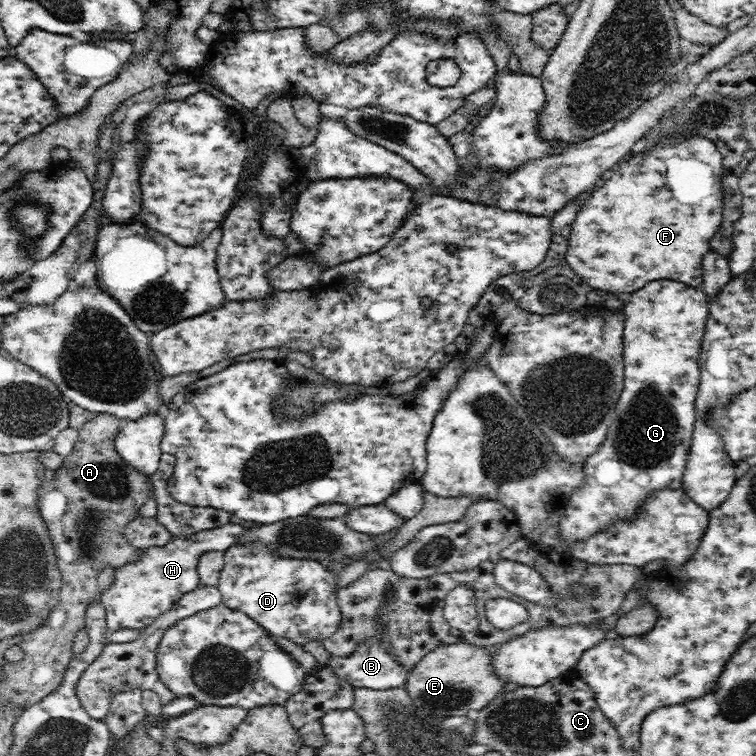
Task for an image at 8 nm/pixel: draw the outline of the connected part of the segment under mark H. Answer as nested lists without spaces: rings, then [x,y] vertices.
[[[226,524],[220,528],[201,530],[188,538],[172,538],[164,546],[152,546],[142,551],[135,562],[125,564],[114,571],[112,584],[99,591],[100,601],[105,608],[108,631],[121,629],[146,629],[158,616],[168,612],[186,592],[198,588],[201,580],[195,573],[200,558],[206,552],[226,552],[237,544],[246,530],[241,524]]]

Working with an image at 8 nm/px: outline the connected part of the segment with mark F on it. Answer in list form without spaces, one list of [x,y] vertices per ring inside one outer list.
[[[704,136],[678,138],[678,144],[675,138],[672,138],[672,140],[662,138],[658,144],[647,149],[643,148],[644,144],[644,139],[638,141],[636,148],[608,172],[604,177],[604,184],[590,191],[577,210],[576,218],[571,226],[571,232],[568,234],[568,250],[565,260],[572,267],[572,271],[580,277],[581,282],[585,282],[587,289],[591,287],[614,294],[619,292],[630,292],[632,294],[649,282],[660,279],[677,280],[691,287],[702,288],[702,261],[706,253],[711,250],[710,240],[712,240],[714,232],[721,227],[722,212],[724,212],[722,202],[724,200],[724,191],[722,190],[723,154],[712,140],[708,140]]]

